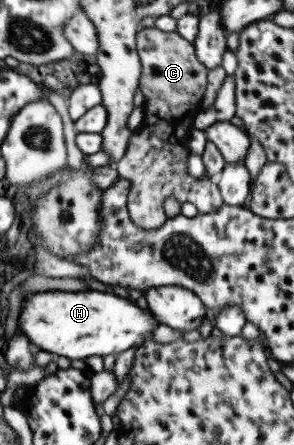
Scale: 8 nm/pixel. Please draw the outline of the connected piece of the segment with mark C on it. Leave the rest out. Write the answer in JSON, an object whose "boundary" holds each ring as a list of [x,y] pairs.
{"boundary":[[[143,27],[136,32],[136,49],[142,67],[139,89],[143,93],[146,102],[144,108],[144,122],[133,132],[128,143],[125,156],[116,164],[120,178],[130,182],[128,194],[128,213],[131,220],[145,230],[161,228],[167,219],[163,211],[165,199],[175,198],[181,203],[189,202],[201,214],[209,214],[218,211],[223,206],[215,180],[205,178],[196,179],[188,173],[187,161],[191,154],[189,131],[193,126],[193,120],[198,112],[201,112],[201,102],[208,82],[208,72],[201,61],[195,56],[195,47],[188,40],[185,40],[177,31],[164,32],[159,28]]]}

